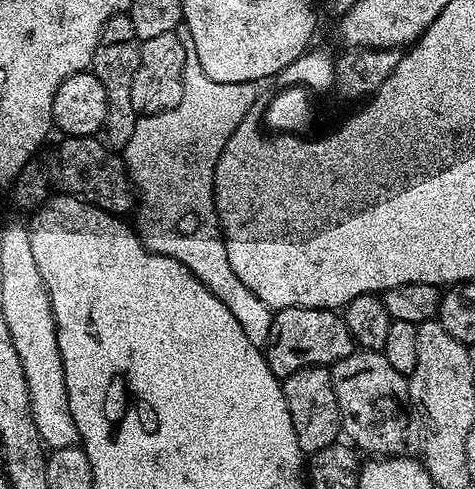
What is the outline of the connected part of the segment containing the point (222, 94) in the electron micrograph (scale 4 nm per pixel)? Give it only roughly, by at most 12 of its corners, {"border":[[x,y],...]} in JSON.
{"border":[[186,48],[174,108],[137,117],[122,157],[134,229],[267,347],[273,310],[230,268],[214,200],[255,82]]}

